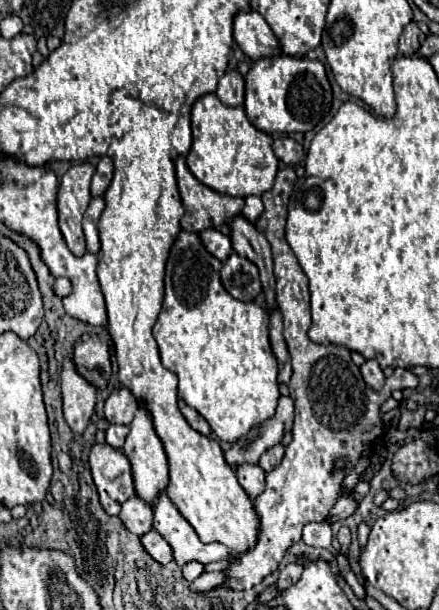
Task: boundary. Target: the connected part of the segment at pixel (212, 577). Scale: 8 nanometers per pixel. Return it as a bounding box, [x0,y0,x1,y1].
[191,572,227,592]

